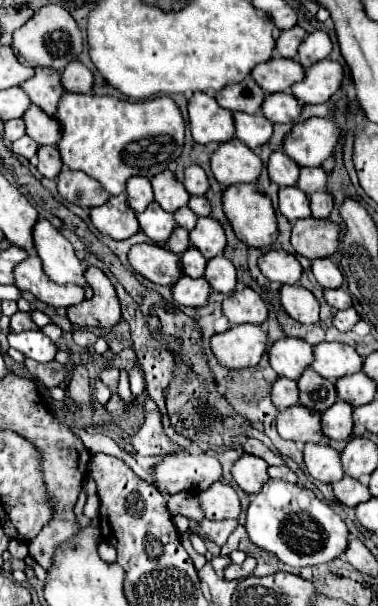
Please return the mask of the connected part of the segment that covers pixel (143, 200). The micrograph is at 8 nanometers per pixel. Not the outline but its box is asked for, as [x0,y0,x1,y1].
[127,176,153,212]

